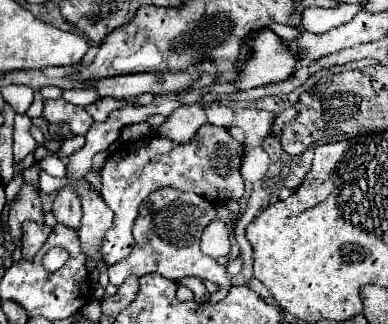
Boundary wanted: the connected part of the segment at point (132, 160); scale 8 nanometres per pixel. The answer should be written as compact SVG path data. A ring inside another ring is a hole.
M203 125L197 135L185 143L177 145L165 137L151 135L139 141L123 143L115 151L105 167L101 169L101 197L115 213L113 227L105 233L101 255L107 265L125 259L133 249L131 227L137 217L139 205L147 195L161 187L173 187L177 191L193 191L205 197L209 203L225 203L243 197L243 177L239 173L243 161L243 145L225 129L215 125Z

